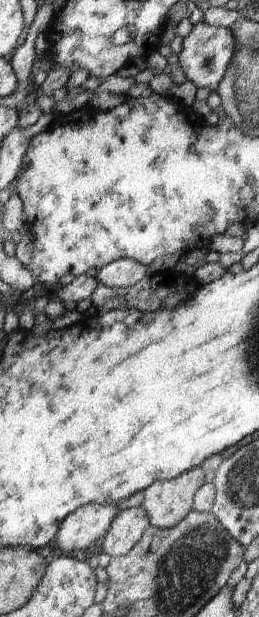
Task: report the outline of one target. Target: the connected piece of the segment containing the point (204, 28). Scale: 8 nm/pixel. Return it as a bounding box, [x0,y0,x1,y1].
[178,23,235,92]

